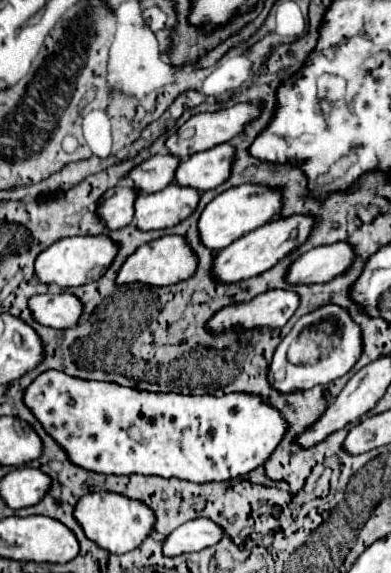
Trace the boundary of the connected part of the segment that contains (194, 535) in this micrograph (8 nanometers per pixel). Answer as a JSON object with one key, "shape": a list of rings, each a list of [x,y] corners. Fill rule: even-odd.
{"shape":[[[194,519],[178,529],[174,529],[166,539],[164,539],[164,555],[166,557],[178,557],[184,553],[194,553],[202,551],[214,543],[220,541],[224,531],[216,527],[210,519]]]}

